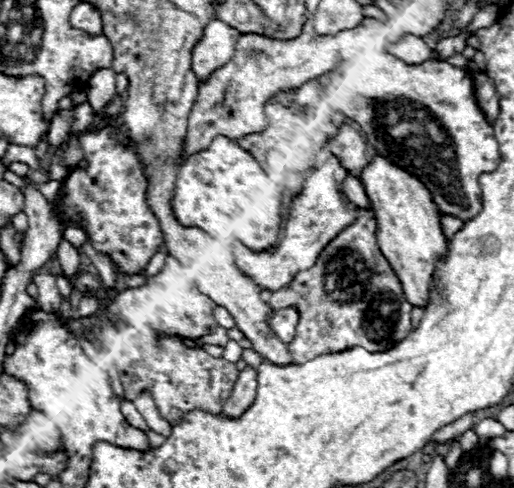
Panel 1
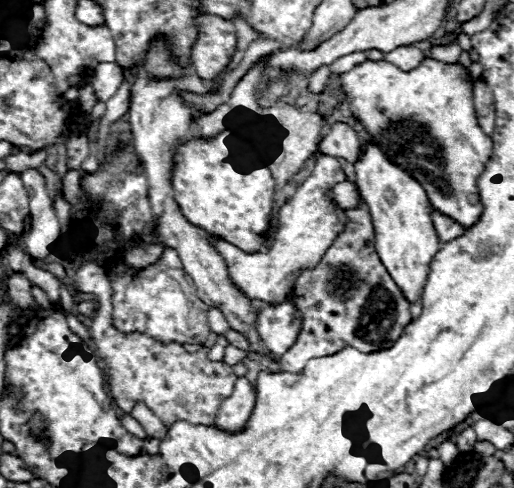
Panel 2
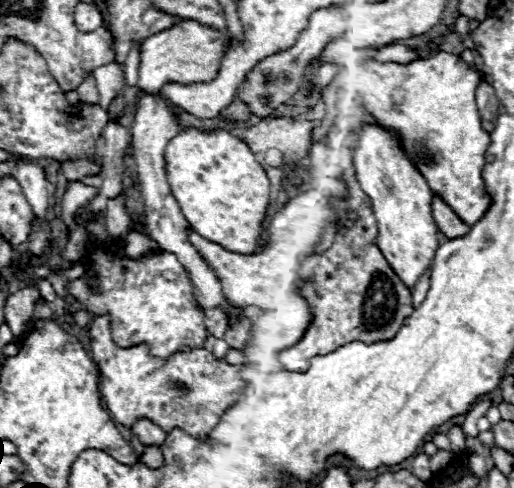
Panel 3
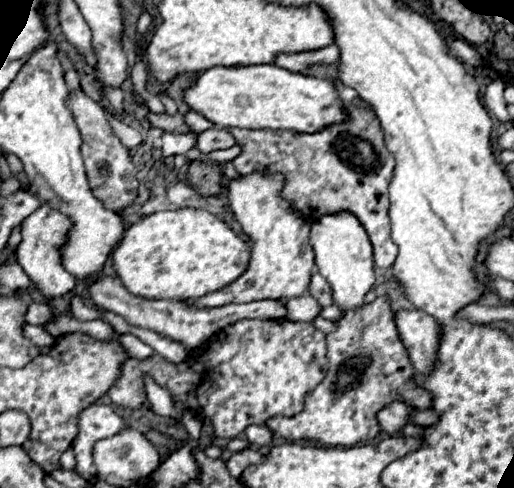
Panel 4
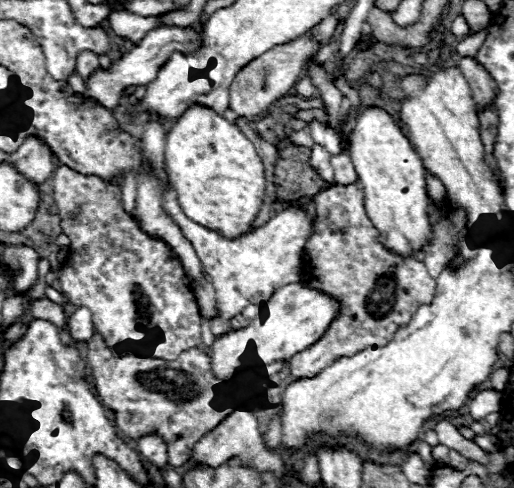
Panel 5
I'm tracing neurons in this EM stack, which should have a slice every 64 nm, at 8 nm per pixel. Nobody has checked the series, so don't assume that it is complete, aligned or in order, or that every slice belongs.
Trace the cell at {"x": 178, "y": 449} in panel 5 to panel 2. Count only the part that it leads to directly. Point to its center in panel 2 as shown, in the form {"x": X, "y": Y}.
{"x": 177, "y": 385}

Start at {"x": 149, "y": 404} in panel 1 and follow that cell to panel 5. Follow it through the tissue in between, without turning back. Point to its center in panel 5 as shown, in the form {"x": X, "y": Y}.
{"x": 152, "y": 449}

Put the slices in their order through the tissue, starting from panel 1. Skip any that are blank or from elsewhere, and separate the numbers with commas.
1, 2, 3, 4, 5

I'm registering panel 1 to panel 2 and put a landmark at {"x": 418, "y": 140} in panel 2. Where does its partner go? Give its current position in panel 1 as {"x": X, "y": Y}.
{"x": 422, "y": 136}

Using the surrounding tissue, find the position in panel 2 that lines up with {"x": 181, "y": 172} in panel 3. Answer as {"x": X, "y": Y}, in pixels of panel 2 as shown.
{"x": 182, "y": 167}

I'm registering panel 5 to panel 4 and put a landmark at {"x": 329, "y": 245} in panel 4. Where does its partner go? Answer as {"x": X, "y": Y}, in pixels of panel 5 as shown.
{"x": 284, "y": 311}

